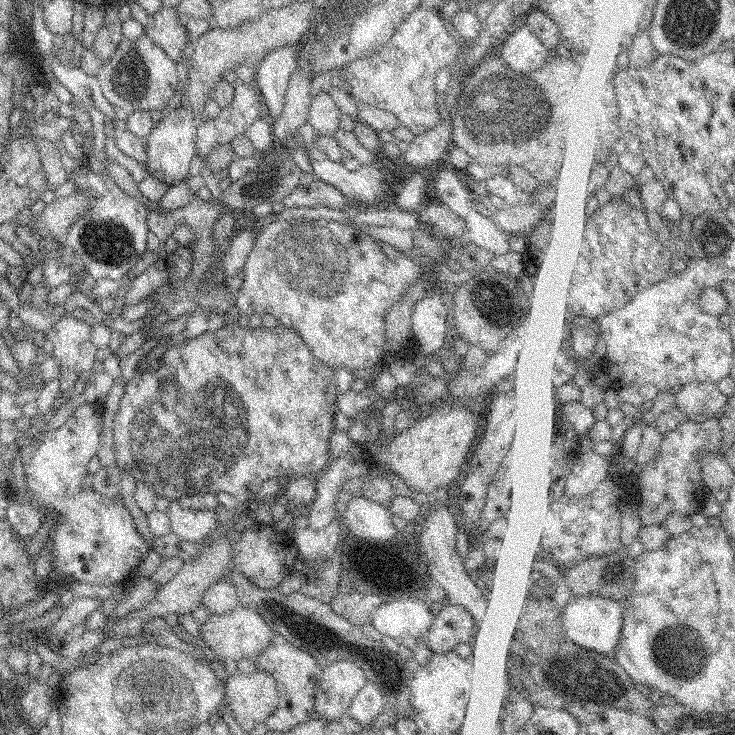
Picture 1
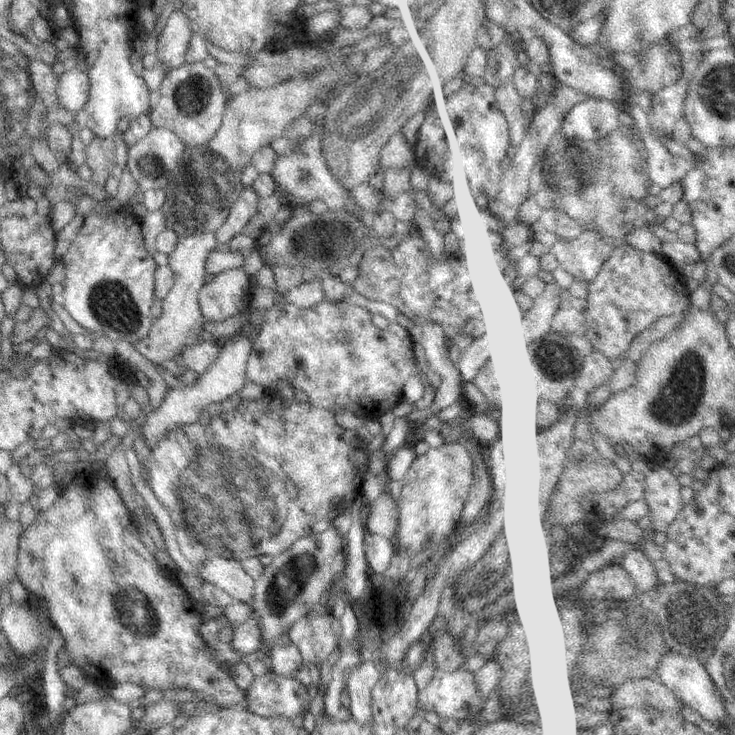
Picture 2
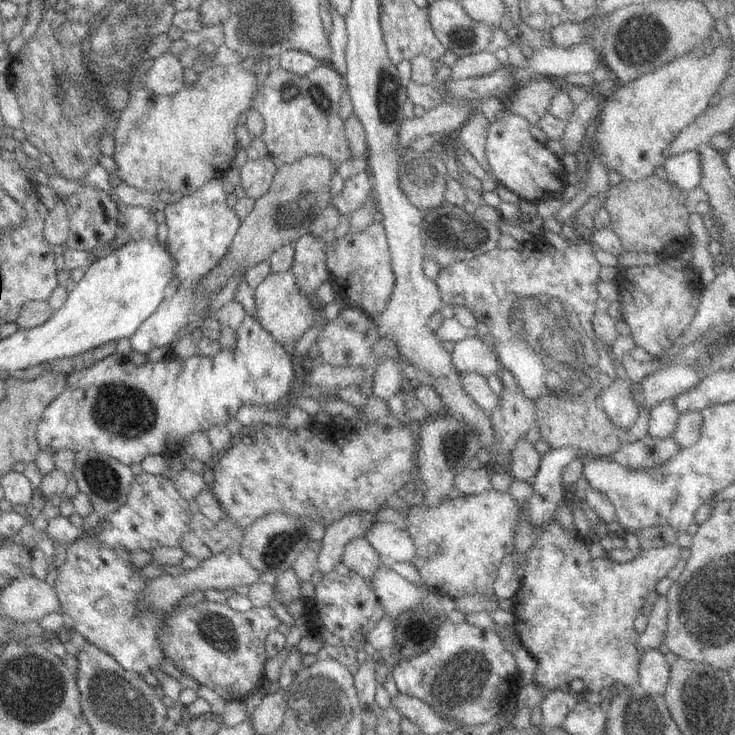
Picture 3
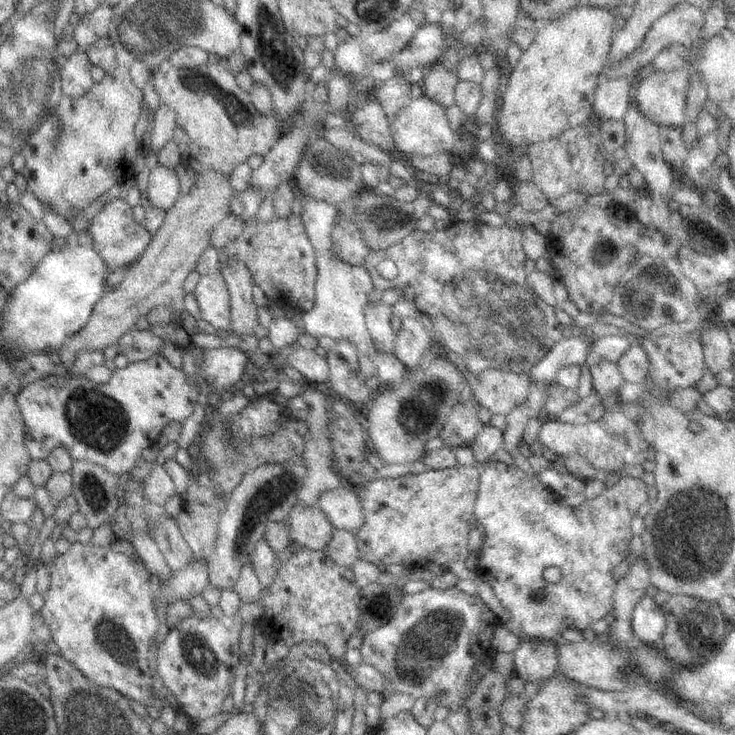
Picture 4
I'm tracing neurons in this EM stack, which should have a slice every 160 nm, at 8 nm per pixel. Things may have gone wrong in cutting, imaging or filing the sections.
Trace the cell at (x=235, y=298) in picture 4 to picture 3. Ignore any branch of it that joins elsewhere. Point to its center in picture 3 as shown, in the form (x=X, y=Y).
(x=308, y=263)

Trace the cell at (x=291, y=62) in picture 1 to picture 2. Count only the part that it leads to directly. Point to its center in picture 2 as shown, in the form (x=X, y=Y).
(x=300, y=173)

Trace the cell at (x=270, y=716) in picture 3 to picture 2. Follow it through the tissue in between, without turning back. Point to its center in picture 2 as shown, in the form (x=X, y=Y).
(x=268, y=695)

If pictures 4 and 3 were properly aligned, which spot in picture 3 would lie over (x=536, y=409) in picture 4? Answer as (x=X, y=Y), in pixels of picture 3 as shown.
(x=585, y=450)

